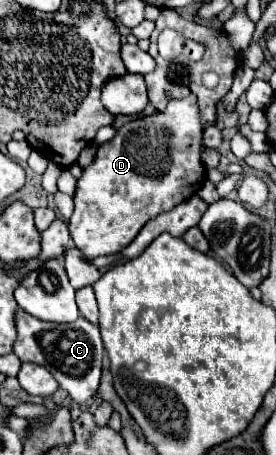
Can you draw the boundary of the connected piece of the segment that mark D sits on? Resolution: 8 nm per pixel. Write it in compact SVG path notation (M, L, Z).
M187 96L181 100L171 100L163 114L155 112L125 124L117 130L117 136L111 142L99 146L93 164L83 168L83 176L77 180L75 212L69 220L75 248L79 248L87 260L121 252L151 218L171 210L185 198L191 198L205 182L205 168L201 164L201 134L203 130L197 102L195 98Z

